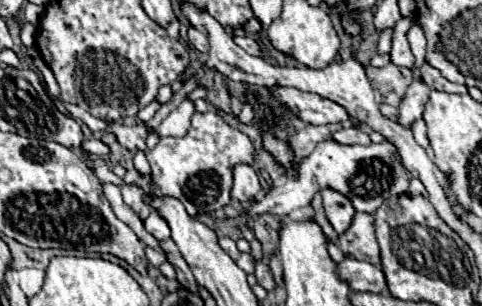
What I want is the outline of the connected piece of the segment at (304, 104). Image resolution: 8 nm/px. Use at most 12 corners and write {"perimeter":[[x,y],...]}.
{"perimeter":[[294,87],[272,93],[306,123],[350,119],[342,105]]}

